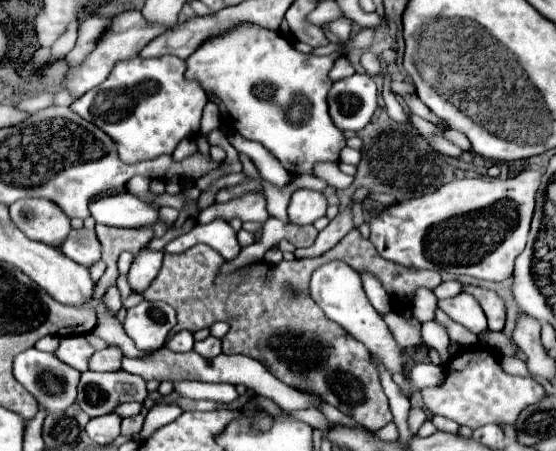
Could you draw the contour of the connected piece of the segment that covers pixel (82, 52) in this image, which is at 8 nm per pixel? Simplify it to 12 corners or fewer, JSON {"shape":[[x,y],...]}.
{"shape":[[88,16],[80,22],[76,46],[66,56],[68,70],[96,48],[110,16]]}

